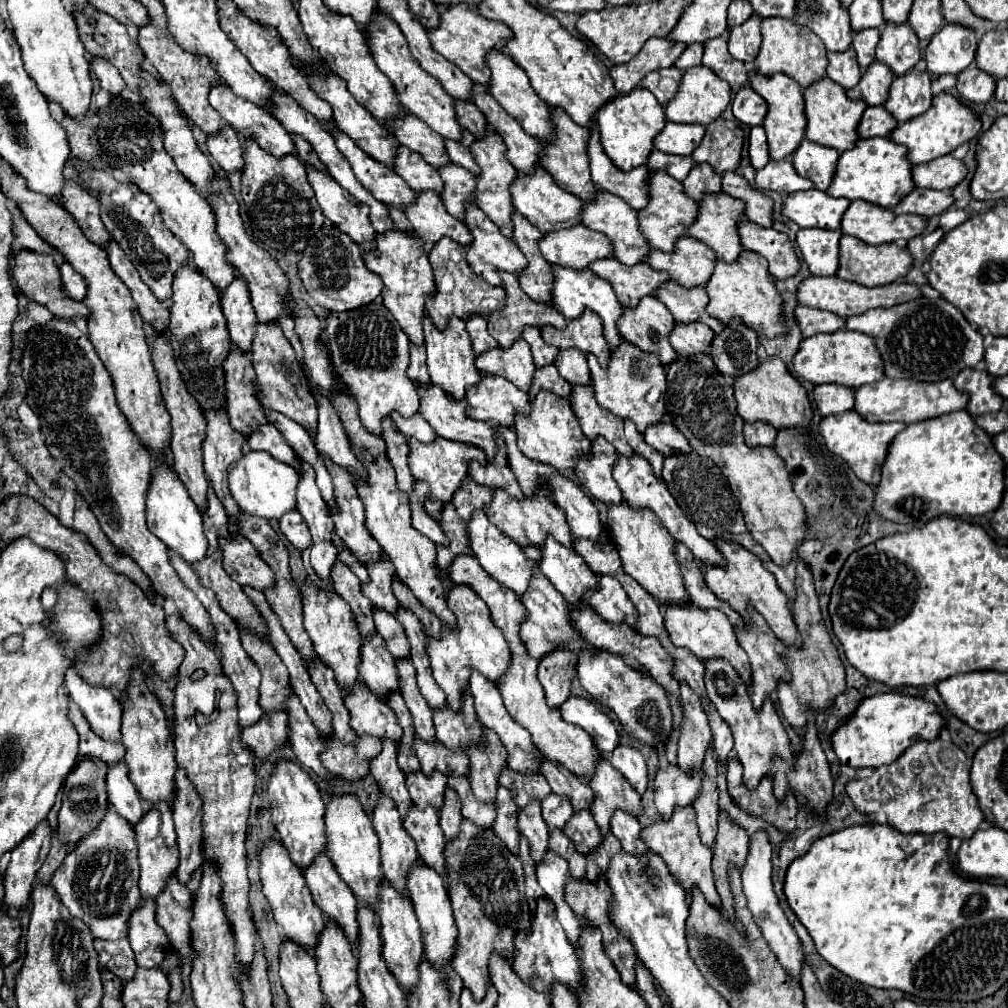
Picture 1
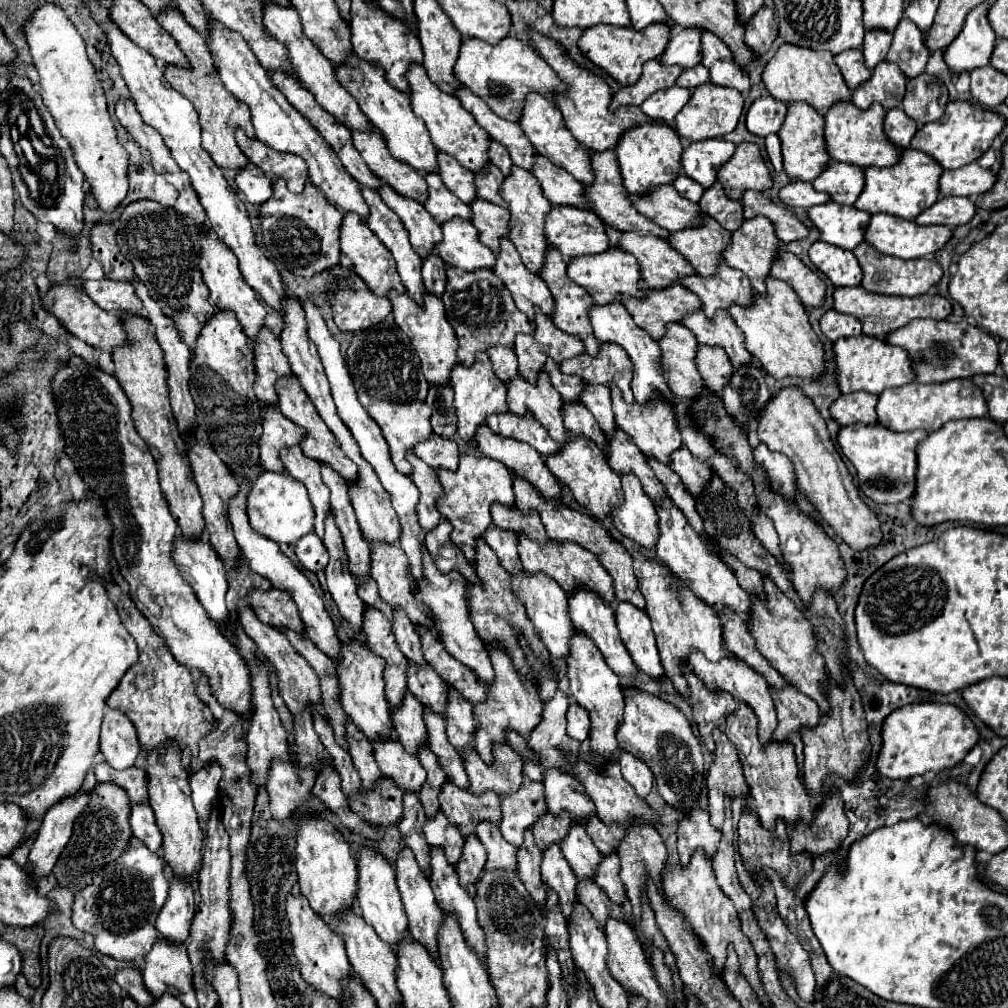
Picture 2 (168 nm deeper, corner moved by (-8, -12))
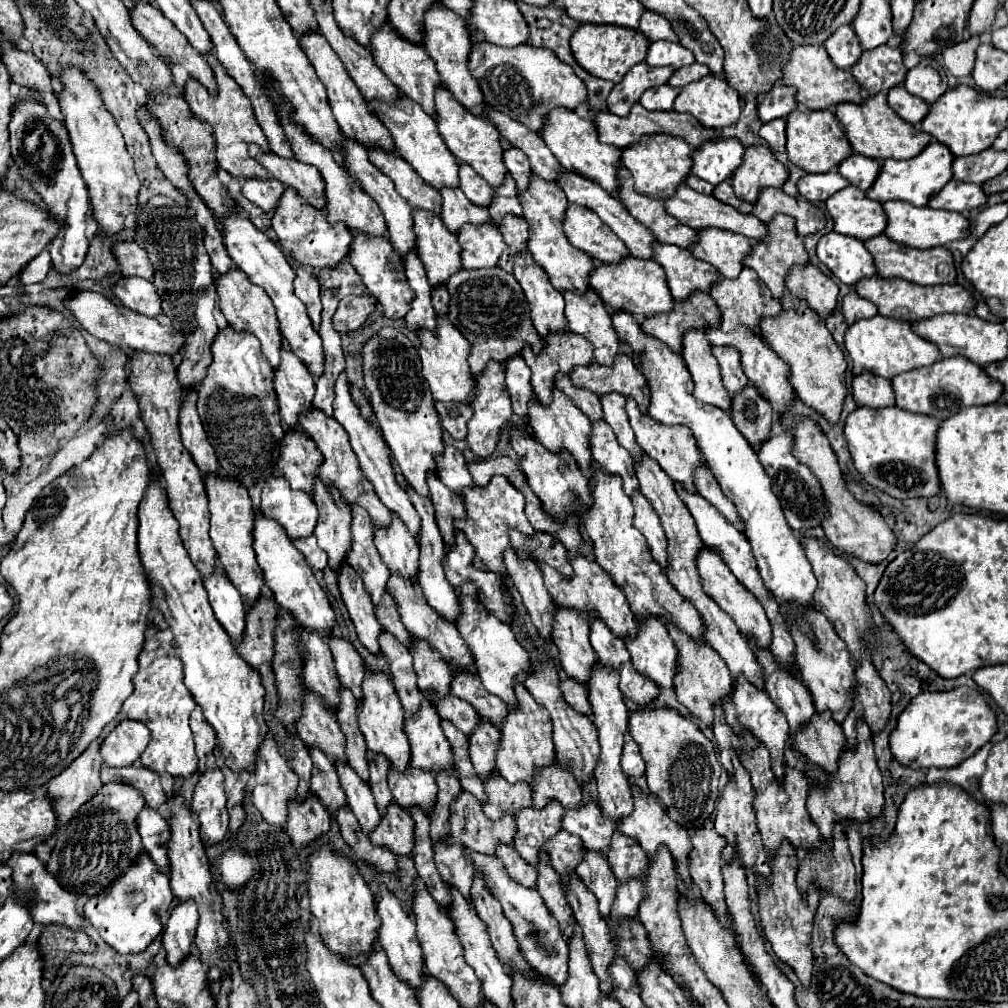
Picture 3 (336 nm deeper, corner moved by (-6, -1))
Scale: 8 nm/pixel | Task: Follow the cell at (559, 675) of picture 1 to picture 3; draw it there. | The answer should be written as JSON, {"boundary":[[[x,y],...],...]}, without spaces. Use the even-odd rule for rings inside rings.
{"boundary":[[[559,764],[537,770],[531,790],[535,808],[545,808],[549,800],[557,800],[563,808],[577,808],[577,804],[581,804],[583,800],[583,790],[579,788],[571,772],[567,768],[561,768]]]}

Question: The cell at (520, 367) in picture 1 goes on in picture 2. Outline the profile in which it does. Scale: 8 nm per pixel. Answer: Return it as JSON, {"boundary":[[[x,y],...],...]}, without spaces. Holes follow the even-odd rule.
{"boundary":[[[539,371],[539,383],[527,383],[523,377],[511,379],[507,387],[507,405],[511,413],[531,411],[533,417],[547,429],[547,433],[557,441],[565,443],[567,431],[561,417],[561,395],[549,381],[545,371]]]}

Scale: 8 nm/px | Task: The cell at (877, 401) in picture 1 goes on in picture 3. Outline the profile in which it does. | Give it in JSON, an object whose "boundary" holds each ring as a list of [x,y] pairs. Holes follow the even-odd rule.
{"boundary":[[[951,356],[935,362],[933,366],[923,366],[915,368],[909,372],[903,372],[895,376],[893,388],[897,394],[897,406],[909,412],[917,414],[927,414],[935,418],[949,418],[955,412],[959,412],[965,406],[981,406],[981,404],[991,404],[997,402],[1003,394],[1003,384],[987,376],[985,368],[979,364],[973,364],[971,360],[965,360],[963,356]]]}

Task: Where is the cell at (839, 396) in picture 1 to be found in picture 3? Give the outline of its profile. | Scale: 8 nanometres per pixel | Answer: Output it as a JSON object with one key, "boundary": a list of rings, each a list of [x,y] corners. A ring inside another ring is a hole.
{"boundary":[[[869,372],[853,380],[853,398],[857,400],[859,406],[869,406],[869,408],[885,408],[895,404],[891,382],[881,380],[879,376],[873,376]]]}

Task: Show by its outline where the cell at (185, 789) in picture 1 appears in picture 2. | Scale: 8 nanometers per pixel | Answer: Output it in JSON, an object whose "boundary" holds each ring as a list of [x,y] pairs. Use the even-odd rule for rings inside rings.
{"boundary":[[[209,763],[201,771],[193,773],[191,779],[189,779],[191,791],[193,791],[193,805],[195,805],[195,811],[197,811],[199,825],[203,829],[205,829],[209,815],[213,811],[213,801],[217,797],[219,779],[221,779],[221,769],[219,769],[217,763]]]}

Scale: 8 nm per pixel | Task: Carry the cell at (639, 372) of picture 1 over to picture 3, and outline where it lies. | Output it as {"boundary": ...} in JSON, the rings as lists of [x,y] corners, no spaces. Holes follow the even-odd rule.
{"boundary":[[[627,398],[627,414],[629,414],[629,420],[631,420],[631,428],[635,432],[635,438],[637,438],[639,446],[645,450],[645,454],[651,460],[655,460],[667,472],[667,476],[673,482],[681,484],[685,490],[695,494],[697,488],[695,488],[693,472],[695,472],[695,468],[705,466],[705,460],[701,460],[701,452],[697,452],[693,432],[689,432],[689,428],[685,428],[685,426],[667,426],[667,424],[653,420],[651,416],[641,414],[635,400],[629,400],[629,398]]]}

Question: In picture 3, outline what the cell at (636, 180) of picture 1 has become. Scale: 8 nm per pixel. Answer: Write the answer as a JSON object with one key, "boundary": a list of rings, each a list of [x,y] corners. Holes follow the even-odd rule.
{"boundary":[[[681,184],[675,192],[673,198],[665,200],[665,208],[671,216],[675,216],[681,224],[687,224],[689,228],[693,230],[705,230],[705,228],[721,228],[721,230],[731,230],[731,232],[737,232],[737,234],[743,234],[747,238],[751,238],[755,244],[761,242],[763,238],[767,238],[767,226],[757,220],[757,216],[753,214],[741,214],[737,212],[733,206],[729,204],[723,204],[719,202],[717,198],[713,196],[705,196],[705,194],[699,194],[695,190],[691,190],[687,184]]]}

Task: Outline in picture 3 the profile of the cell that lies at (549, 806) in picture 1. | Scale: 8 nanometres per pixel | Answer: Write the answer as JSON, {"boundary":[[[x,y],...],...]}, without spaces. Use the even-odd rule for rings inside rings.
{"boundary":[[[585,850],[583,862],[577,866],[575,872],[585,884],[585,888],[595,894],[601,916],[609,920],[609,910],[617,894],[617,880],[609,868],[609,862],[601,854]]]}

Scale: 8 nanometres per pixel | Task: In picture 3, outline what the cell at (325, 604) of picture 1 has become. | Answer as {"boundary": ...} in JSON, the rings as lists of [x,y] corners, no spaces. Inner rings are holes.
{"boundary":[[[367,674],[363,680],[363,700],[359,704],[359,728],[365,736],[367,748],[371,752],[383,754],[391,766],[399,772],[409,768],[409,740],[405,736],[405,714],[401,712],[401,700],[385,674]]]}

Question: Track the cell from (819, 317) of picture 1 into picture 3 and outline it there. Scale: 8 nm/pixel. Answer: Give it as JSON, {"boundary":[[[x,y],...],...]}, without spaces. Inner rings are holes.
{"boundary":[[[851,290],[851,292],[843,298],[843,314],[845,314],[845,318],[847,318],[847,324],[855,324],[857,320],[877,316],[877,306],[871,304],[869,300],[861,298],[855,290]]]}

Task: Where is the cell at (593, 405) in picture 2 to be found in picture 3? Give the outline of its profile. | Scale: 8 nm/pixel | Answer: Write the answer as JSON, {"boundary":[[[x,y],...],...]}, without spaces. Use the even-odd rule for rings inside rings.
{"boundary":[[[609,394],[609,396],[601,396],[601,404],[603,404],[605,422],[613,428],[617,442],[623,444],[625,450],[629,450],[633,460],[637,460],[637,456],[643,456],[645,452],[637,444],[633,430],[629,426],[629,418],[627,418],[627,412],[625,412],[625,398],[619,396],[619,394]]]}

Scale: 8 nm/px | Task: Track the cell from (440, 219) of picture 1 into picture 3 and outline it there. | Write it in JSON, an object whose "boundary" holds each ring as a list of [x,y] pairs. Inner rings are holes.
{"boundary":[[[493,222],[473,226],[465,224],[459,232],[459,244],[463,248],[463,268],[493,268],[499,262],[505,242]]]}

